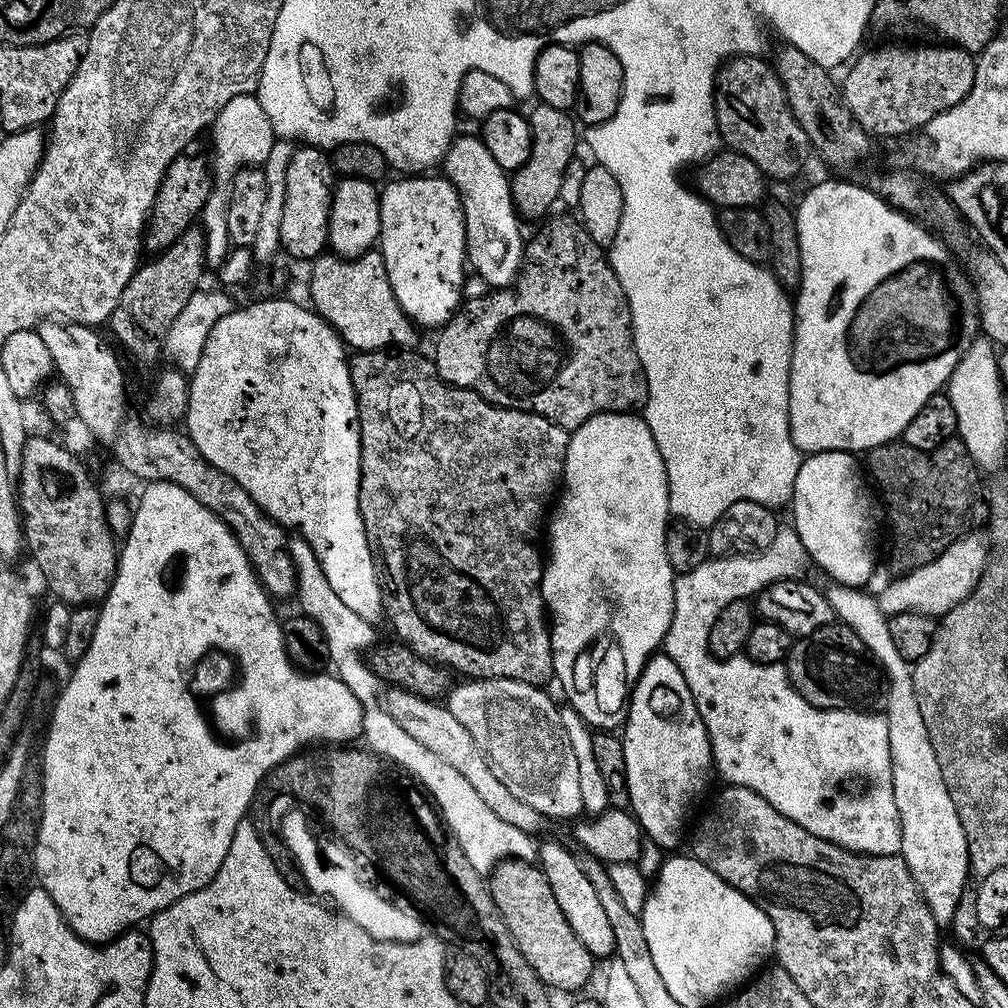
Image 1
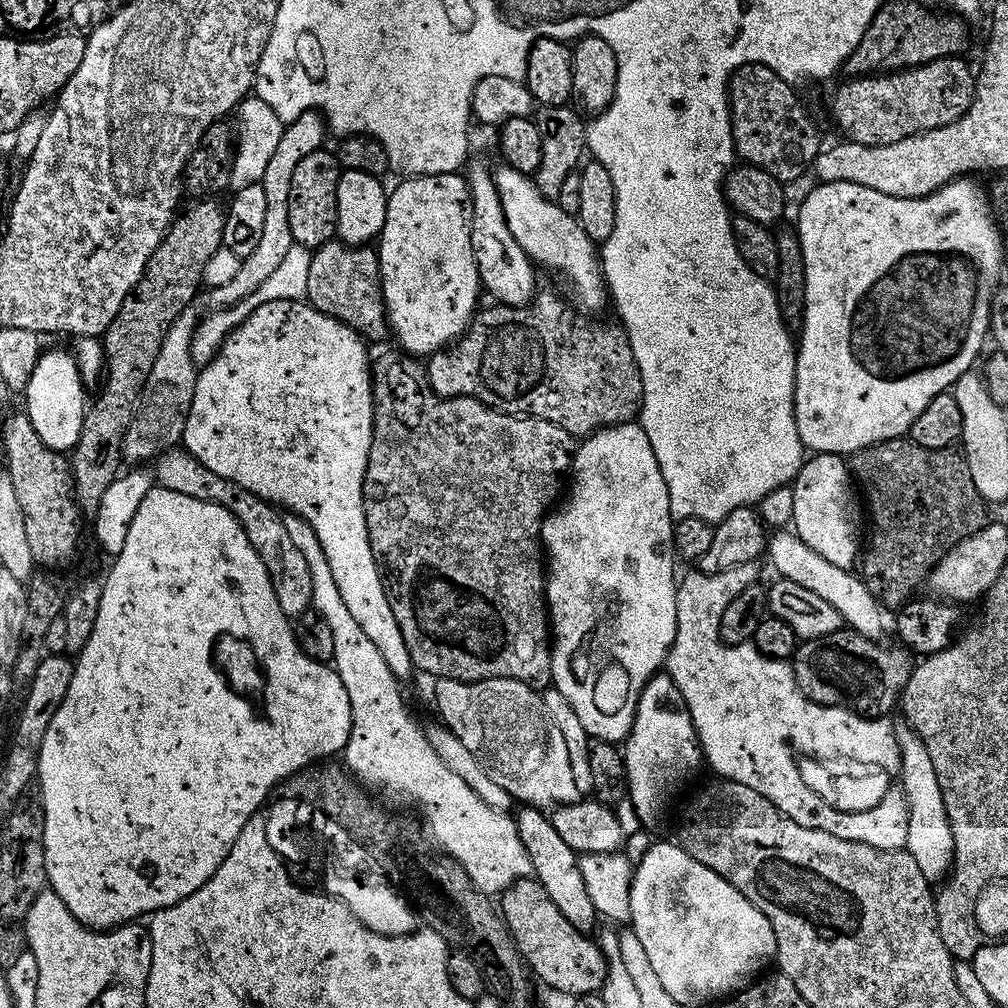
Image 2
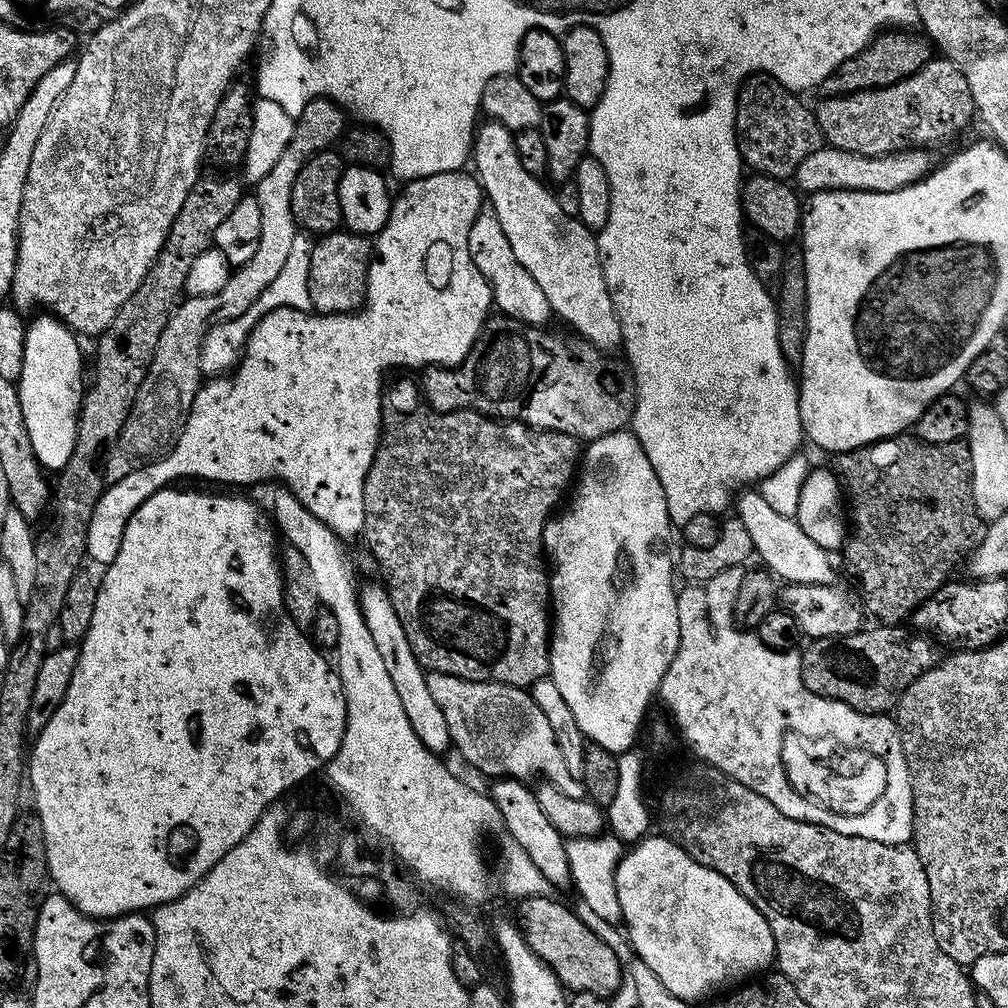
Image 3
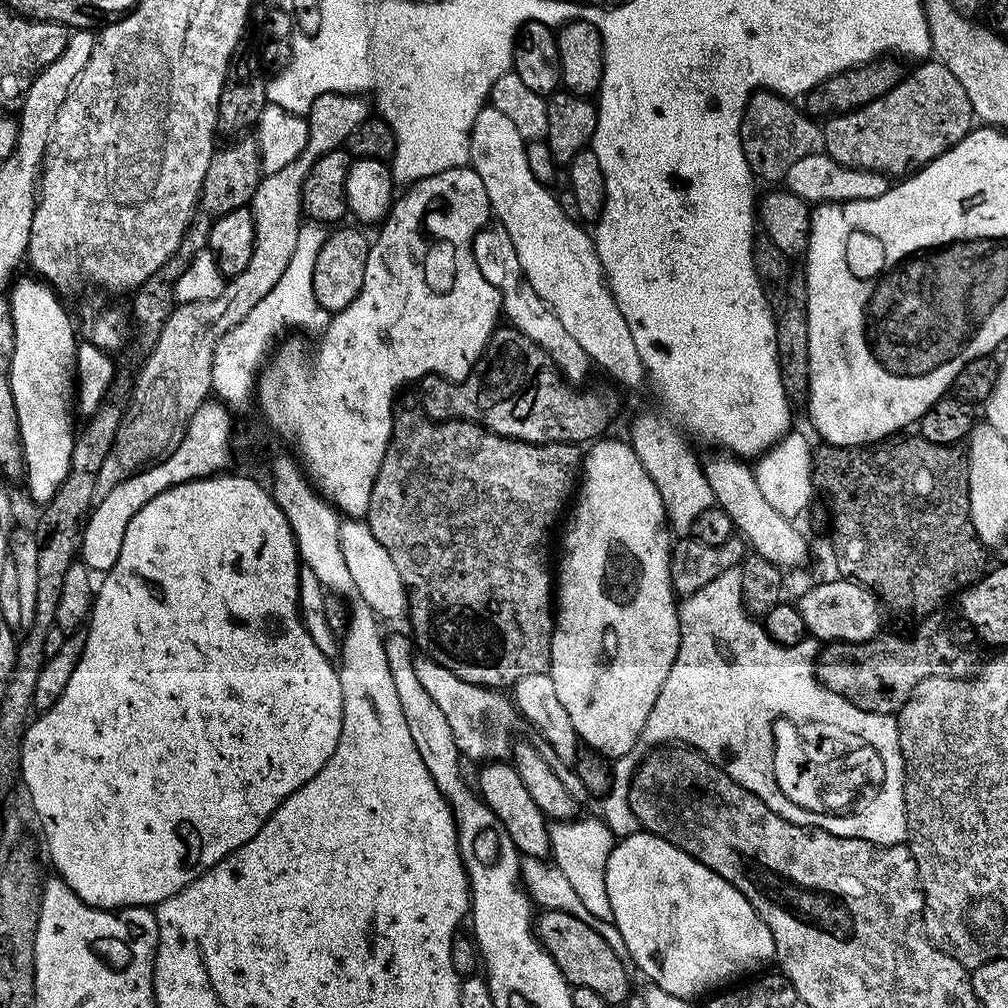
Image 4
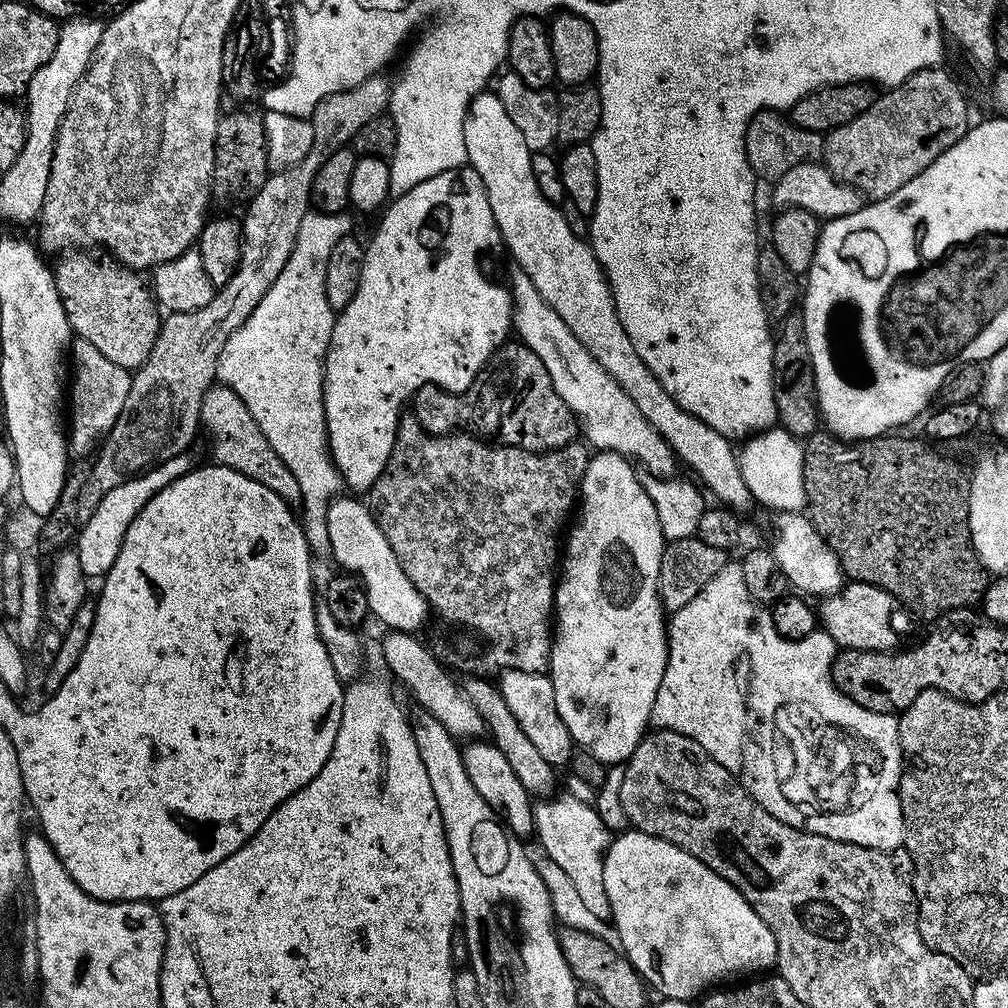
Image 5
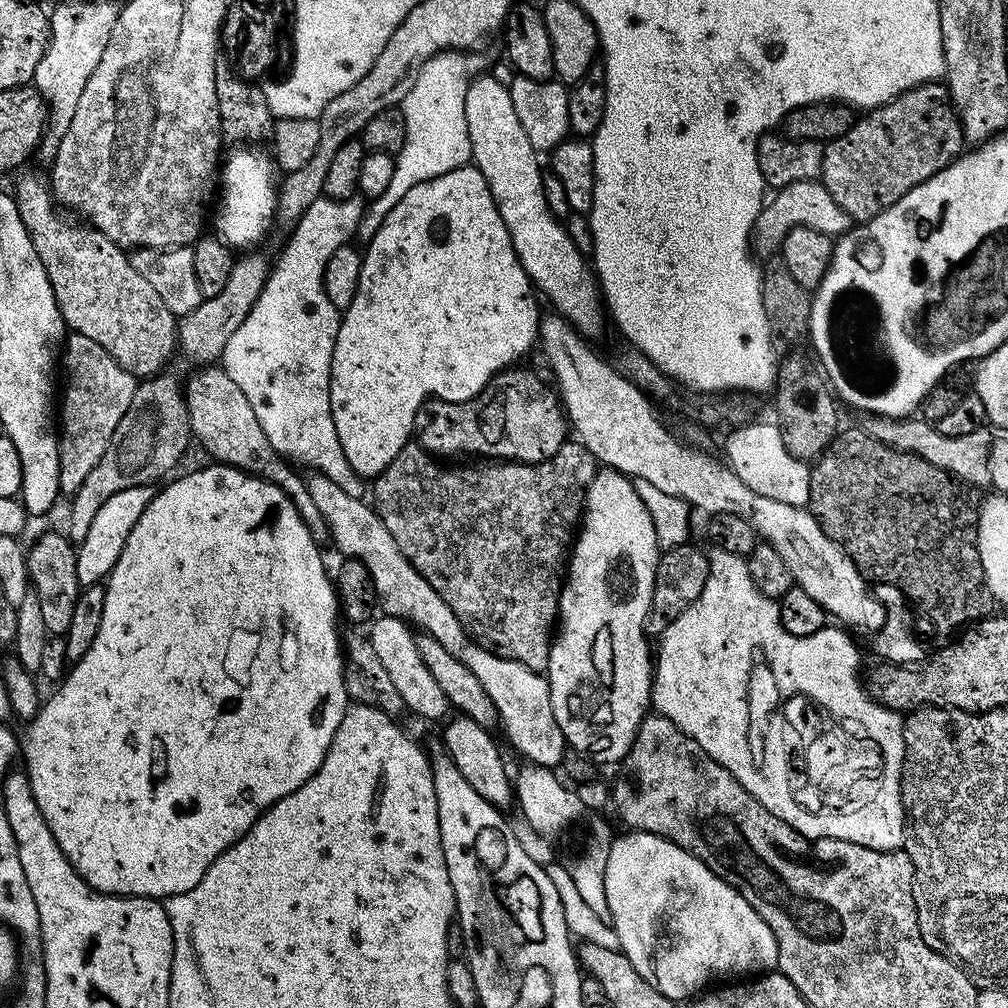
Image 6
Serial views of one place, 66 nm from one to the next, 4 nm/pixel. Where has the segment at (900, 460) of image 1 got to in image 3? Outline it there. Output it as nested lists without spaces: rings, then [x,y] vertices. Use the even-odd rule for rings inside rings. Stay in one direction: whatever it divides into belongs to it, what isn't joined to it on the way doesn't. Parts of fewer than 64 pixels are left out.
[[[893,434],[886,440],[869,442],[862,448],[854,448],[850,452],[837,455],[834,471],[842,485],[843,495],[846,497],[846,504],[852,507],[850,512],[850,535],[842,549],[844,560],[848,563],[848,568],[860,579],[860,588],[864,591],[865,600],[862,600],[863,607],[872,616],[877,616],[879,623],[884,626],[900,626],[911,617],[912,612],[926,598],[930,598],[944,584],[949,583],[952,571],[956,567],[963,565],[968,560],[971,553],[982,542],[986,522],[978,514],[974,506],[974,494],[972,493],[972,467],[970,466],[970,454],[968,445],[964,440],[954,442],[942,442],[941,444],[931,444],[922,442],[914,434]]]

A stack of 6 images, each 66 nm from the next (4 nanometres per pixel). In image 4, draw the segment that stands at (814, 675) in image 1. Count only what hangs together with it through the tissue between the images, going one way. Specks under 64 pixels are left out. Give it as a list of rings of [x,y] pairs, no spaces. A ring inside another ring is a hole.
[[[924,622],[920,629],[913,636],[884,636],[877,634],[872,640],[867,640],[861,644],[851,644],[834,640],[825,643],[819,649],[816,657],[816,681],[826,690],[834,690],[842,698],[846,698],[854,706],[858,706],[867,712],[891,716],[899,713],[902,705],[914,694],[914,686],[922,682],[922,678],[931,676],[952,676],[955,680],[963,680],[971,677],[974,672],[972,668],[972,652],[964,644],[959,644],[952,637],[952,632],[948,628],[939,628],[936,624]]]

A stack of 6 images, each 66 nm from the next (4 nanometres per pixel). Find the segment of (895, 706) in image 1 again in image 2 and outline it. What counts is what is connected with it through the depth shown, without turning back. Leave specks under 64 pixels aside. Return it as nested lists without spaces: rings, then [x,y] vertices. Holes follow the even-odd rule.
[[[773,531],[766,540],[766,556],[767,559],[772,559],[777,577],[798,582],[798,586],[811,590],[813,594],[819,594],[823,600],[830,602],[830,606],[838,610],[851,631],[877,642],[883,641],[887,632],[889,635],[889,609],[877,600],[875,594],[865,586],[863,579],[857,573],[855,576],[855,571],[834,566],[834,562],[826,562],[822,554],[814,554],[814,550],[810,550],[810,546],[806,546],[806,542],[802,542],[802,538],[798,538],[795,531]],[[907,726],[895,729],[896,741],[900,747],[899,782],[904,788],[904,800],[908,804],[908,842],[906,851],[918,862],[918,870],[929,882],[940,882],[945,879],[952,862],[954,838],[950,830],[950,822],[946,814],[946,806],[942,802],[942,790],[938,786],[938,776],[934,774],[934,764],[930,762],[930,754],[926,754],[926,746],[920,737]]]

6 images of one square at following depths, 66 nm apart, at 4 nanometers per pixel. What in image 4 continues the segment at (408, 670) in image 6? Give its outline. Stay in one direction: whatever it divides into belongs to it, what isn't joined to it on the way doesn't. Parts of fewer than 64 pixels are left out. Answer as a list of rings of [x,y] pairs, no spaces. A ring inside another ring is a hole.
[[[427,658],[416,660],[418,682],[422,682],[426,694],[442,710],[446,723],[454,733],[454,742],[458,742],[461,757],[479,762],[500,762],[511,753],[514,743],[512,723],[518,720],[518,709],[511,699],[504,697],[503,691],[486,688],[482,684],[471,684],[458,674],[438,666],[438,662]]]

